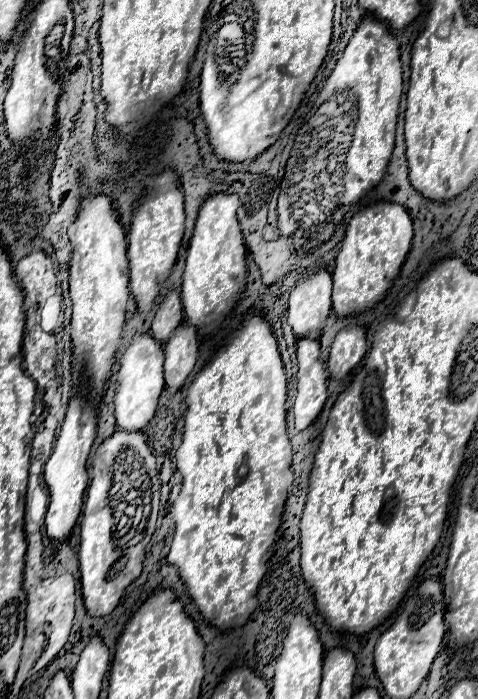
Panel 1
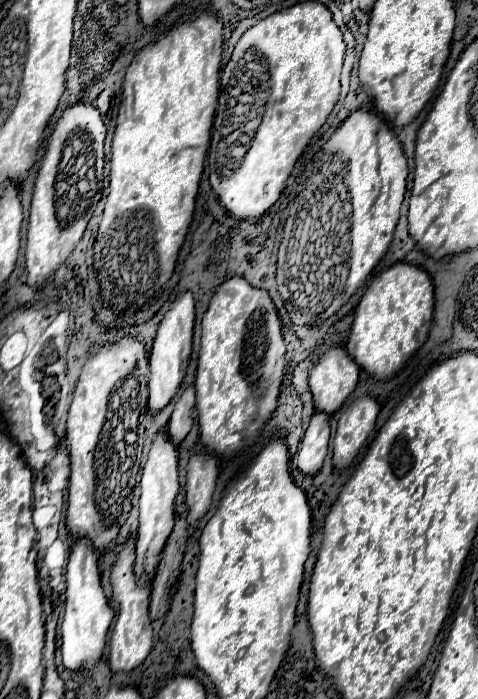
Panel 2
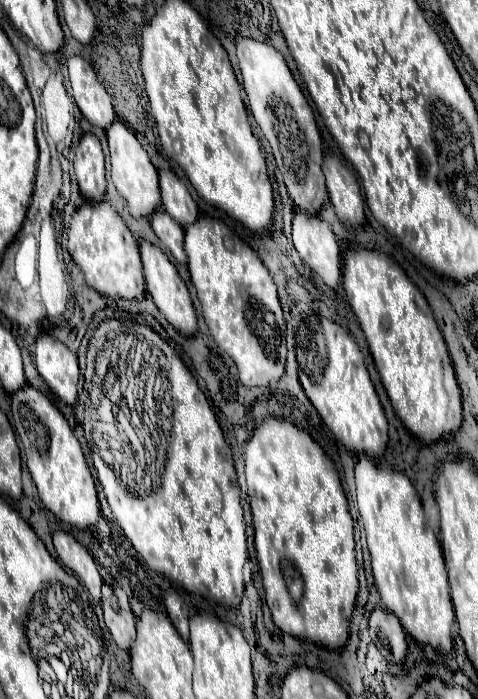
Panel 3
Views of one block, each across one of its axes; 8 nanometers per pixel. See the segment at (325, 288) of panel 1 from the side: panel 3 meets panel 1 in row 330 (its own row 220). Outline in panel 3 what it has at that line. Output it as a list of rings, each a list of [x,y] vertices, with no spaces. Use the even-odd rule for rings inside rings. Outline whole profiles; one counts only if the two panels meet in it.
[[[294,214],[292,240],[302,262],[318,274],[328,288],[336,288],[342,276],[342,252],[332,228],[318,216]]]

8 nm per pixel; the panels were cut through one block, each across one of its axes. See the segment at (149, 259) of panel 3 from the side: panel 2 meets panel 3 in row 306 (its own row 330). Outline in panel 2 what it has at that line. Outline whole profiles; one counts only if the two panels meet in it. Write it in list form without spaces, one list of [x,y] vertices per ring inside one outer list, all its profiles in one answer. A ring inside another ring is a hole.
[[[190,292],[180,294],[172,308],[164,314],[164,320],[160,322],[160,328],[154,338],[154,348],[150,356],[150,378],[148,378],[148,410],[152,414],[160,412],[170,404],[174,394],[180,390],[182,380],[186,376],[186,368],[192,354],[192,336],[194,336],[194,298]]]

